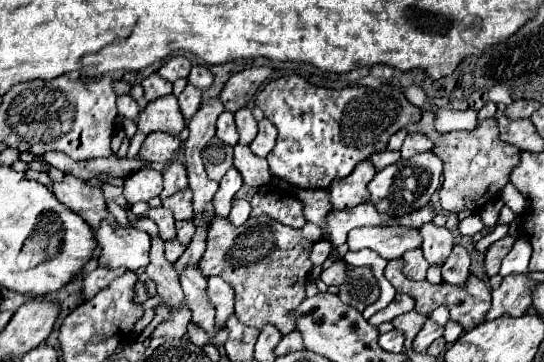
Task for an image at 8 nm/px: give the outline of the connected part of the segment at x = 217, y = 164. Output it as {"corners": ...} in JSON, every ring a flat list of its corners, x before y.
{"corners":[[218,137,210,141,210,145,202,151,206,173,212,181,220,181,224,173,232,167,232,147,222,143]]}

